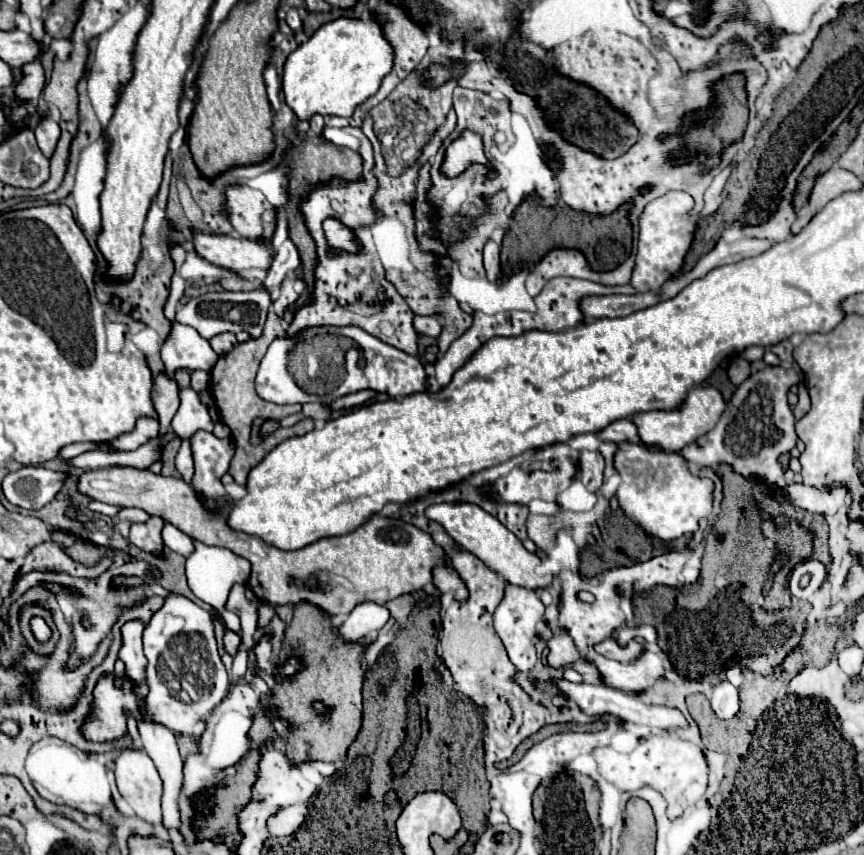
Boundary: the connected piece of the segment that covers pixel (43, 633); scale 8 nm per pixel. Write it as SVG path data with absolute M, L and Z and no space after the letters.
M33 618L33 620L31 620L31 630L33 630L33 634L35 634L35 638L37 638L39 642L47 640L49 634L51 634L51 630L47 628L47 624L45 624L41 618Z

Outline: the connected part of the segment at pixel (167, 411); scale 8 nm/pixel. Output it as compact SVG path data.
M165 372L153 380L151 396L153 396L153 403L160 421L160 438L163 438L163 434L170 429L171 420L179 407L179 394L175 384L177 382L169 380Z

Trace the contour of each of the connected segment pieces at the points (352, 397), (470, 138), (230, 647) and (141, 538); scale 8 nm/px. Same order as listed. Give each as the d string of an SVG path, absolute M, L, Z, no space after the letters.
M363 390L363 392L355 392L355 394L349 394L349 396L343 396L335 402L331 402L331 410L341 410L341 408L351 408L351 406L359 406L363 402L367 402L369 398L373 398L375 392L371 390Z
M465 132L459 140L455 140L445 154L445 162L443 162L443 174L447 176L457 176L463 170L469 168L469 164L473 162L481 162L481 164L489 164L487 158L483 156L483 142L481 136L475 132Z
M227 630L223 642L225 642L225 650L235 656L235 654L237 654L237 648L239 648L239 644L241 644L241 636L235 634L235 632L231 632L231 630Z
M153 516L151 520L143 522L143 524L133 524L131 532L129 532L129 542L135 544L137 548L141 548L143 552L151 552L155 556L163 556L165 544L161 538L161 530L165 526L163 518Z

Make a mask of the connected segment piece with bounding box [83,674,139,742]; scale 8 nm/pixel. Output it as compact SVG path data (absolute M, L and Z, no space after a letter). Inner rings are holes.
M113 674L103 676L103 680L95 688L95 712L91 716L91 722L83 726L85 738L93 742L103 742L123 736L123 732L127 730L127 718L123 714L123 708L131 710L133 716L139 718L133 682L125 678L125 686L115 688Z

